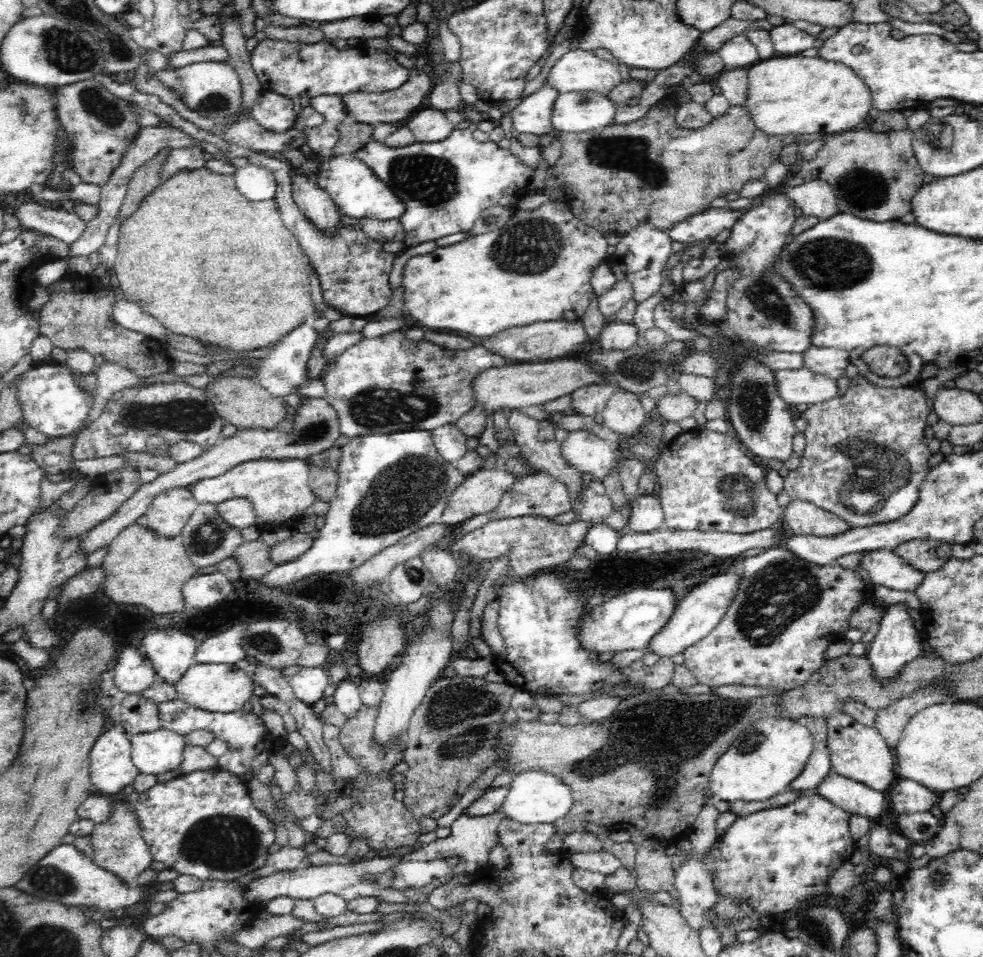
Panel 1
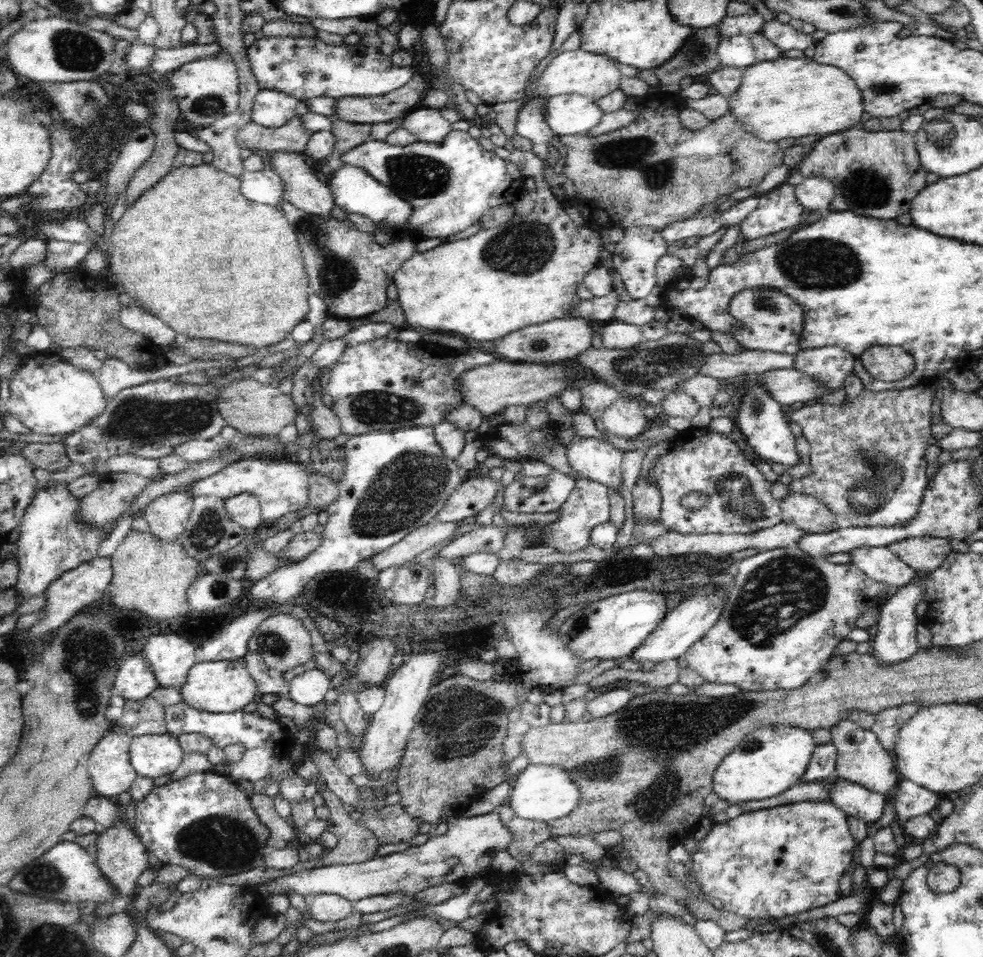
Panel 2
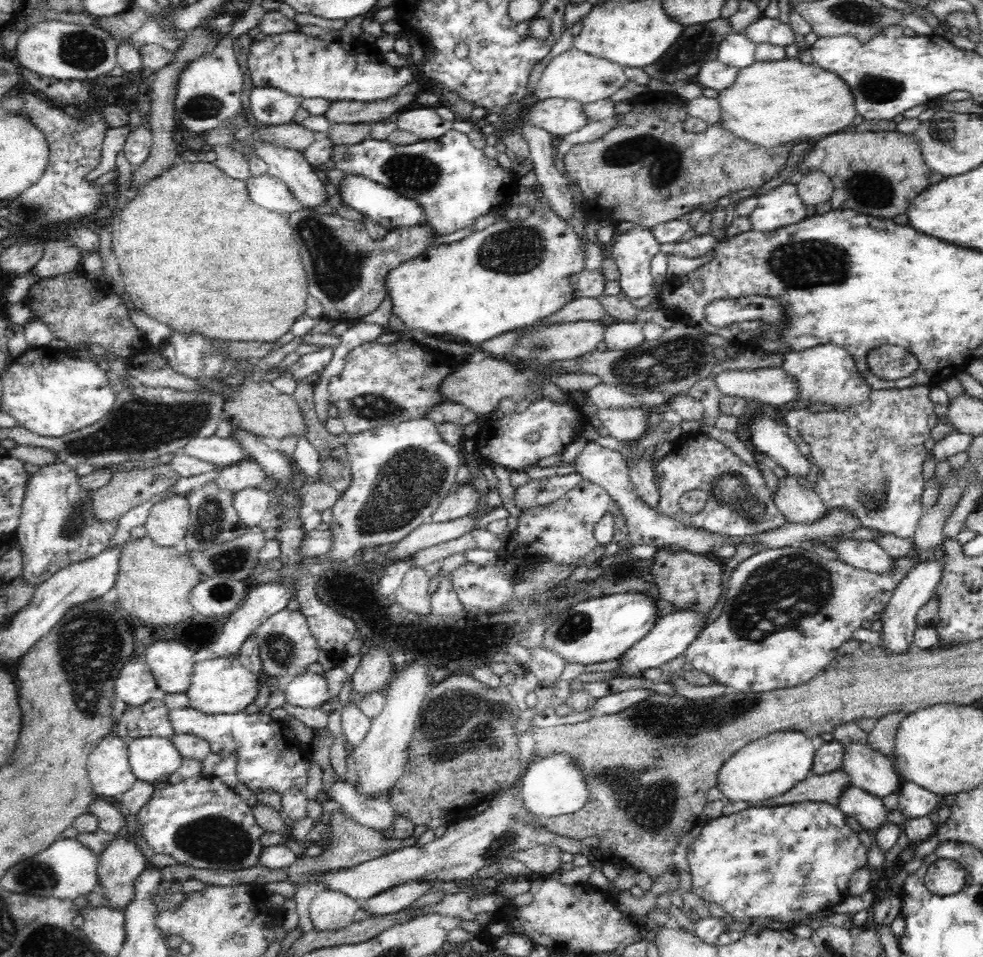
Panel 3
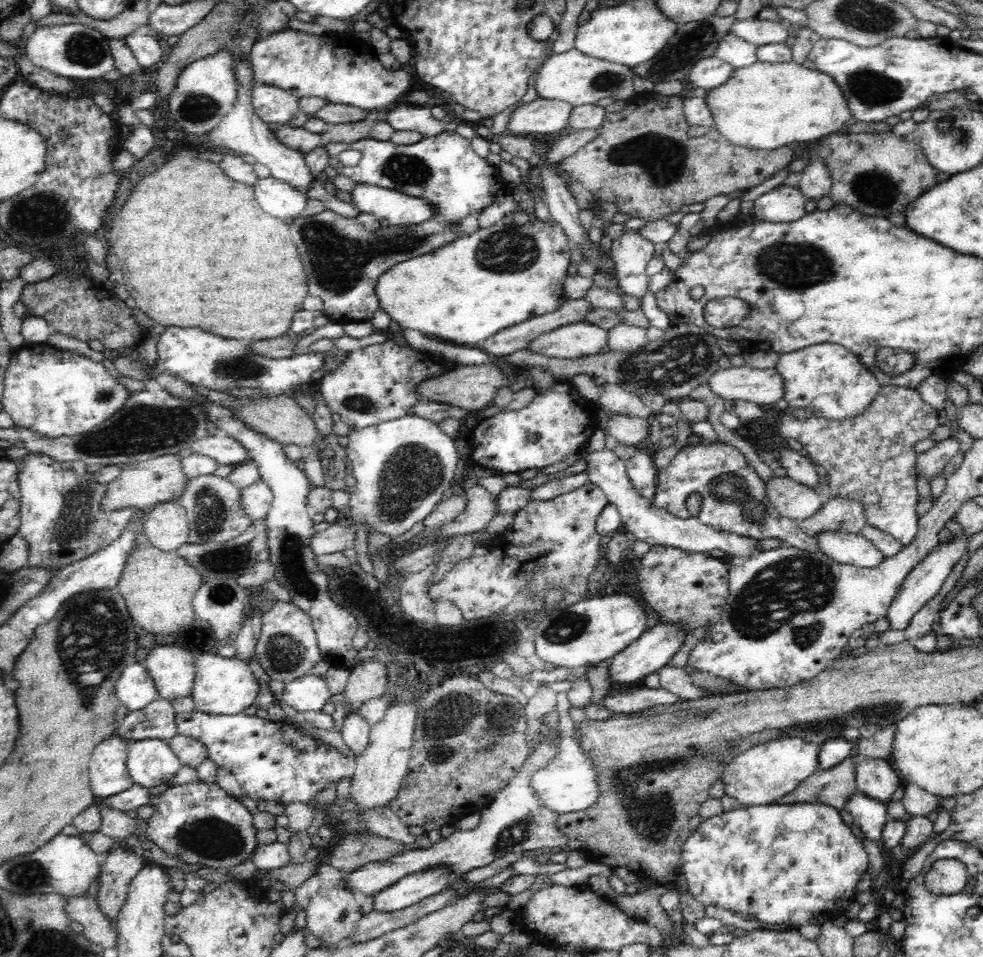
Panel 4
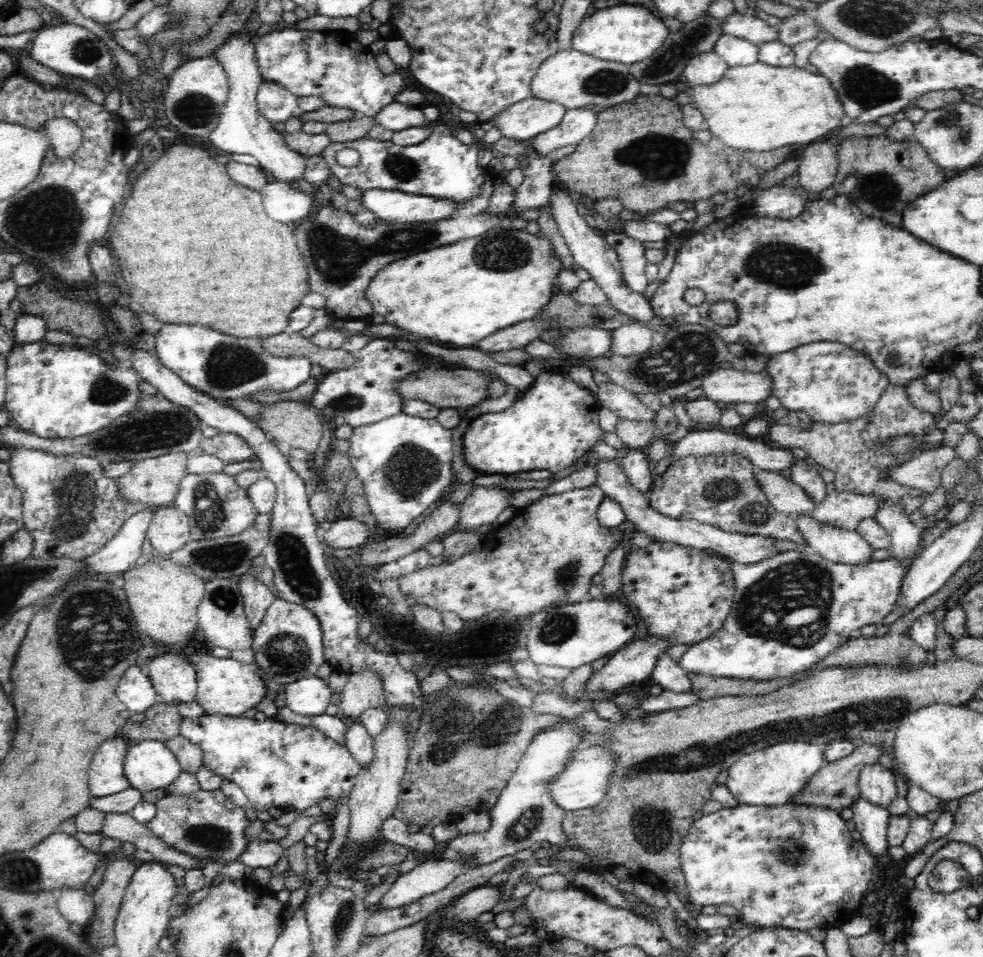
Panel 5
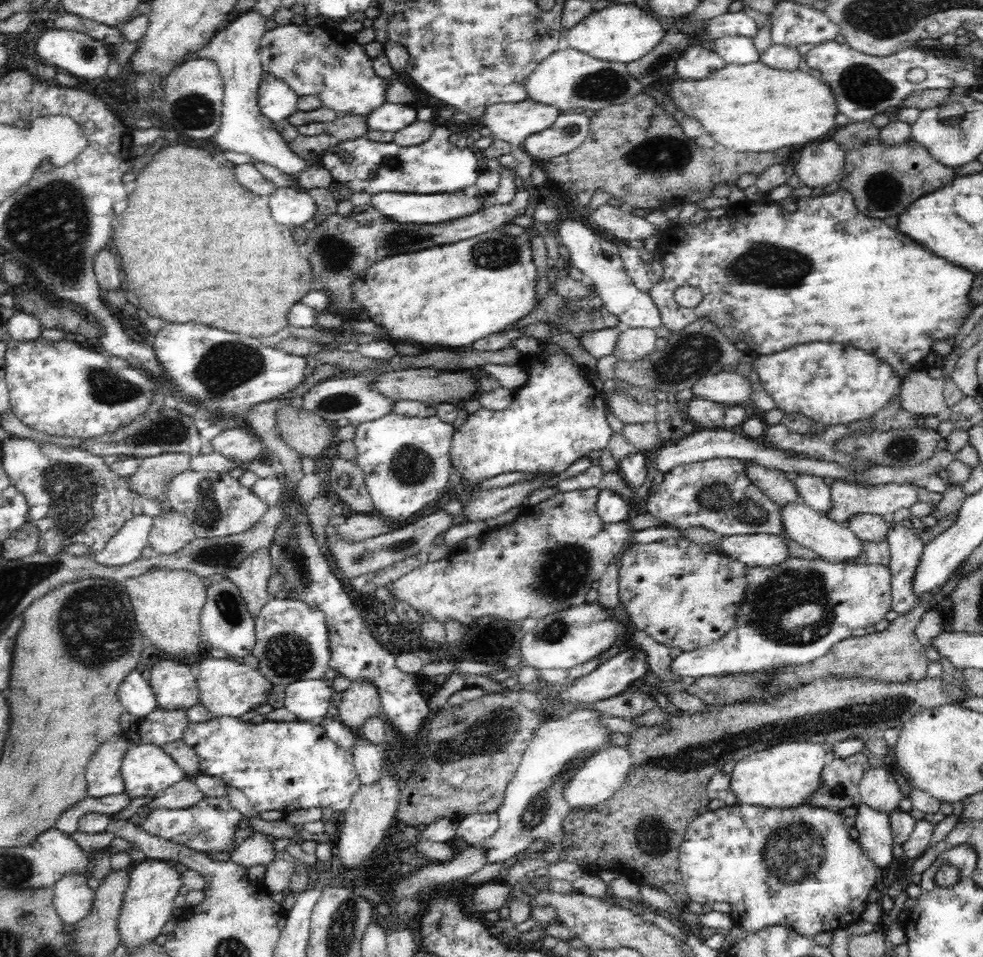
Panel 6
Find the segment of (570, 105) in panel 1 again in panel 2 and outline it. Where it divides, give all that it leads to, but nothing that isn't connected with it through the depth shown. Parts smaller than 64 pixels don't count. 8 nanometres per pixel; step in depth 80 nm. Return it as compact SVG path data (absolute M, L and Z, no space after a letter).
M562 94L547 98L548 126L556 137L586 134L605 117L596 101L596 98L586 98L581 94Z

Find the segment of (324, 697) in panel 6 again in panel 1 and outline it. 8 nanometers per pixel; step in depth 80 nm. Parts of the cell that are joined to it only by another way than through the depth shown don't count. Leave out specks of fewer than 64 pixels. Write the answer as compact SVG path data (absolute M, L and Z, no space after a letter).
M319 665L318 667L302 667L288 679L296 698L311 706L331 690L328 677L326 669Z

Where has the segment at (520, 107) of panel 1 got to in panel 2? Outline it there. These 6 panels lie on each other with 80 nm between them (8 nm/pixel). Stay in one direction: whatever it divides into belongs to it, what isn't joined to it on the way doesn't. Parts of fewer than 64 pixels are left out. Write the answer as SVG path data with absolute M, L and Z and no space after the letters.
M534 95L520 108L515 124L515 131L531 142L532 152L542 160L543 164L548 162L550 156L548 145L557 141L556 134L546 120L546 104L545 96Z

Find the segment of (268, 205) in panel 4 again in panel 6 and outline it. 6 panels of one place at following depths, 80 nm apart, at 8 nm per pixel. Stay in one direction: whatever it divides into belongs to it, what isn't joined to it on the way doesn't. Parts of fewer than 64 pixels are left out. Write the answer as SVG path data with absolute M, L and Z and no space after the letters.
M277 187L267 200L272 218L282 226L305 226L317 214L314 198L300 188Z

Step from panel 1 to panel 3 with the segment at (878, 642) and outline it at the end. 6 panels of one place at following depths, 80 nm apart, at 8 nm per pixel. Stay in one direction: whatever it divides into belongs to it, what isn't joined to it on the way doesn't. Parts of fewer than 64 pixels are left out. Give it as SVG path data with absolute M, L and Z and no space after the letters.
M945 551L931 558L931 561L922 561L905 575L894 589L891 600L883 608L879 620L883 623L882 630L879 632L879 646L883 652L889 656L900 656L908 652L913 646L913 634L916 630L916 614L933 595L939 576L942 575L943 559L946 558Z

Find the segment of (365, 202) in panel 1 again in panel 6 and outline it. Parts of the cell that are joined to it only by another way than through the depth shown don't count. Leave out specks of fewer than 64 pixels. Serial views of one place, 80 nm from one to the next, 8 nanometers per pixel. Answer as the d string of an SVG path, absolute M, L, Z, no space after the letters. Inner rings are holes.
M475 189L470 194L464 193L438 193L438 194L404 194L402 192L380 192L372 196L372 207L381 214L402 224L438 224L448 222L454 218L474 214L486 206L490 206L489 200L492 193L482 195ZM485 202L485 203L484 203Z

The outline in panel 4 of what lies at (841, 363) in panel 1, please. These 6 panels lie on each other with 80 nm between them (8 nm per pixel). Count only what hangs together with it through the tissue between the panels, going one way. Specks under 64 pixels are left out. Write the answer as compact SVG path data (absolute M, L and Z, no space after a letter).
M826 342L810 346L795 352L783 353L775 369L786 384L786 396L783 398L792 408L808 408L812 415L828 419L852 418L862 414L878 395L880 382L874 372L862 365L854 352L838 344Z

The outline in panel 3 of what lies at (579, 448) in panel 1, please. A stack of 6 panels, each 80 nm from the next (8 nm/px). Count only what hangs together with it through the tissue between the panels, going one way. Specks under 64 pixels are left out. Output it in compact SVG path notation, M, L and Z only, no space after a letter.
M588 441L586 447L579 456L576 457L573 464L576 465L575 471L583 479L599 484L610 495L612 501L618 505L621 516L626 521L628 529L630 546L638 544L650 544L656 547L665 546L666 544L677 544L682 548L687 548L693 553L703 553L712 551L712 546L740 546L739 537L729 537L718 533L699 532L696 528L685 528L683 524L677 524L670 517L663 516L656 508L647 508L646 504L638 500L635 496L634 489L631 488L629 479L629 470L627 462L616 450L609 450L594 441Z

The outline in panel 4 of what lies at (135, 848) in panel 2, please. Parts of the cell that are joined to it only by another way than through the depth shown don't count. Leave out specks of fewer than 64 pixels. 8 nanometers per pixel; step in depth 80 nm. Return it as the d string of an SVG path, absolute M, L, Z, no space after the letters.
M124 848L112 850L105 858L104 868L97 878L99 890L95 899L110 922L116 920L126 902L130 881L142 868L142 858Z

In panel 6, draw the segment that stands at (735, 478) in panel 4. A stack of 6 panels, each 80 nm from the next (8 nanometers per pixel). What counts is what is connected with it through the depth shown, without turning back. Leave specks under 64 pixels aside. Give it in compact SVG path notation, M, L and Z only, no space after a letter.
M712 458L667 471L656 492L649 492L646 510L677 528L704 526L722 535L771 534L785 536L779 506L746 476L746 462Z

